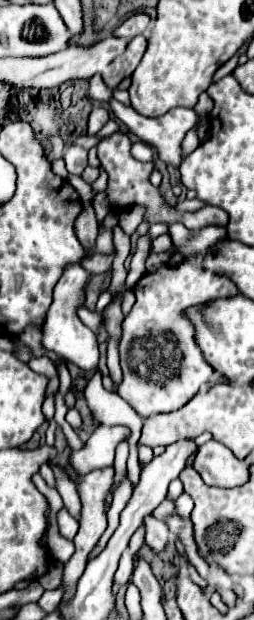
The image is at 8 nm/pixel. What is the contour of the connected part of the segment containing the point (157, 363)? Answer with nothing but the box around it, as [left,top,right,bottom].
[116,261,238,419]

